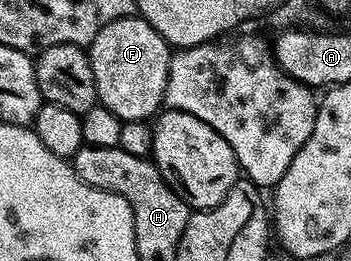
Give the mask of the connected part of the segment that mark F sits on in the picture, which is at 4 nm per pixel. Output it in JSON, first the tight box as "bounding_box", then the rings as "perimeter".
{"bounding_box":[88,16,172,122],"perimeter":[[[142,16],[121,17],[108,23],[92,39],[88,52],[99,102],[112,115],[121,121],[149,122],[163,108],[172,47]]]}

